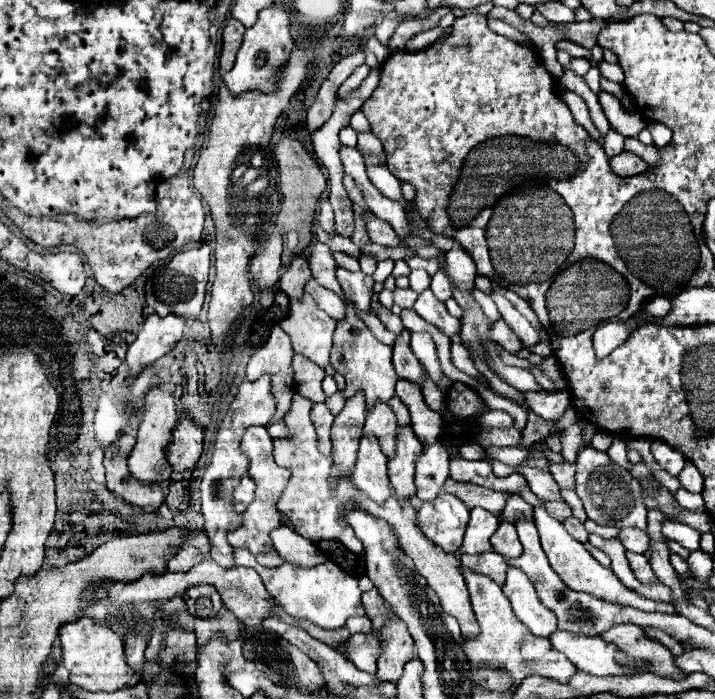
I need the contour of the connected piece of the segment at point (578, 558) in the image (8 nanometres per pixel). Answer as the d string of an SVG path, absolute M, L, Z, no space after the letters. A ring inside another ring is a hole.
M535 506L533 508L533 518L535 518L535 524L539 528L539 536L541 536L541 548L543 552L547 554L547 560L551 564L551 568L559 574L559 578L573 590L581 590L581 592L589 592L597 598L603 598L603 600L609 600L609 602L621 602L621 604L629 604L633 608L641 608L645 612L677 612L673 608L673 604L665 604L665 602L655 602L655 600L649 600L649 598L643 598L639 596L637 592L625 588L617 576L611 572L611 568L603 568L599 562L595 562L595 558L587 552L587 548L577 542L573 536L569 536L569 532L565 530L563 522L555 520L547 510L545 506Z

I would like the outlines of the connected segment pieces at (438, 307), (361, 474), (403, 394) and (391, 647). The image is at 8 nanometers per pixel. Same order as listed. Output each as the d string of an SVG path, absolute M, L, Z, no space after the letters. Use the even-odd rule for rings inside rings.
M425 290L425 292L419 294L419 298L417 298L413 310L415 310L425 322L433 324L435 328L439 328L439 330L441 330L443 334L447 334L449 338L459 332L461 322L459 322L457 318L449 316L445 304L439 302L439 300L433 296L431 290Z
M365 434L359 444L357 462L351 470L349 480L369 494L375 502L387 500L389 492L393 490L387 478L387 456L381 452L377 438L371 434Z
M399 380L395 394L409 408L409 412L411 412L411 428L413 428L415 436L419 438L419 442L421 444L441 442L441 434L443 434L441 414L433 412L425 404L425 400L417 392L417 388L413 388L413 384L405 384L405 380Z
M389 612L387 622L383 628L373 630L379 638L381 646L381 656L377 660L377 680L381 682L395 682L407 660L415 656L415 644L413 638L409 636L405 622L401 622L395 614Z

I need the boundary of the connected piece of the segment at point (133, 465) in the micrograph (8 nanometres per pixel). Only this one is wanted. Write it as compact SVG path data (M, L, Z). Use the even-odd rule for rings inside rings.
M159 386L151 388L145 396L145 414L143 414L141 424L139 424L137 444L135 444L135 448L129 456L129 470L137 480L141 480L145 484L169 480L171 466L165 458L165 448L169 444L169 436L171 436L171 430L175 428L177 420L179 420L179 416L177 416L177 410L175 410L173 396L169 392L165 392L163 388L159 388Z

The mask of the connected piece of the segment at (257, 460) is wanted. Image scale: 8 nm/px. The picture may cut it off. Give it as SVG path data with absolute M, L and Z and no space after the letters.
M249 426L241 438L241 452L247 456L249 460L249 476L253 478L253 482L257 484L255 490L255 498L253 502L247 506L247 510L241 514L241 526L237 526L235 530L231 530L227 534L227 540L233 548L247 548L253 552L253 556L257 558L259 564L263 566L277 566L283 564L281 558L277 558L277 552L269 540L269 532L277 526L281 526L281 514L275 508L277 498L281 496L281 492L285 490L287 482L289 482L289 470L281 468L275 464L273 460L273 438L267 434L267 430L263 426Z

